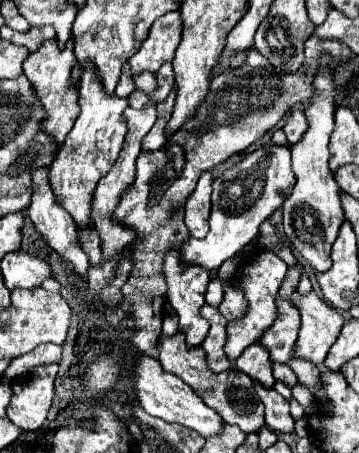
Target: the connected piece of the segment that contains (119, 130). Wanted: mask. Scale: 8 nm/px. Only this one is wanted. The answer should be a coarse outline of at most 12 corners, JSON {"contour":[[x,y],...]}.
{"contour":[[92,64],[80,116],[50,166],[56,202],[78,228],[126,136],[124,108]]}

